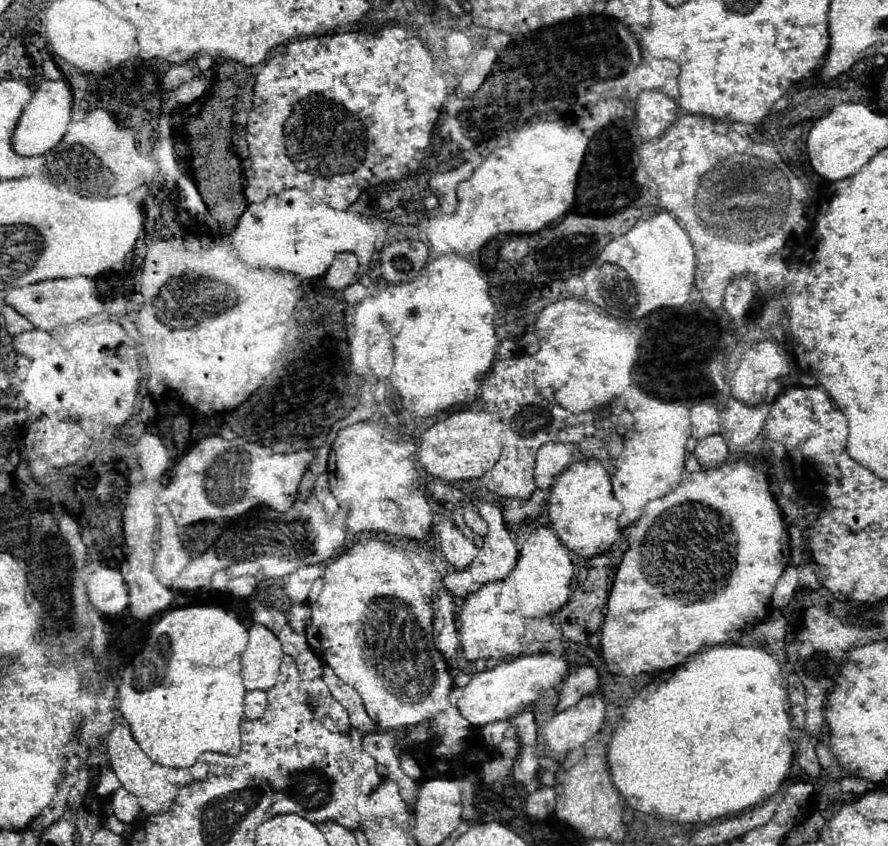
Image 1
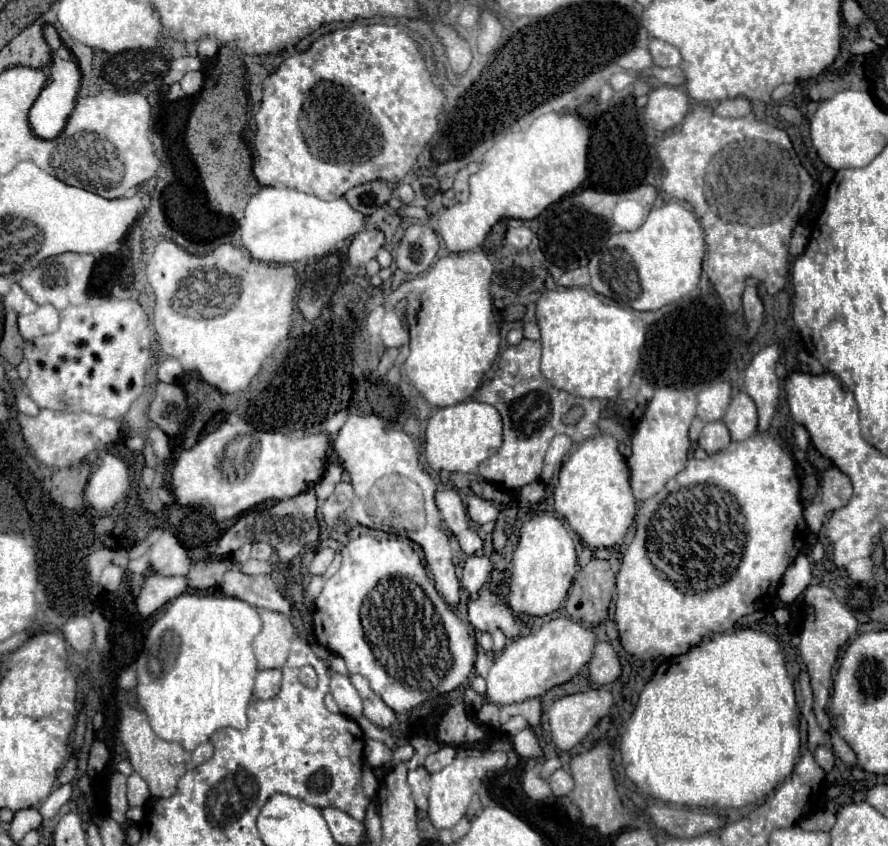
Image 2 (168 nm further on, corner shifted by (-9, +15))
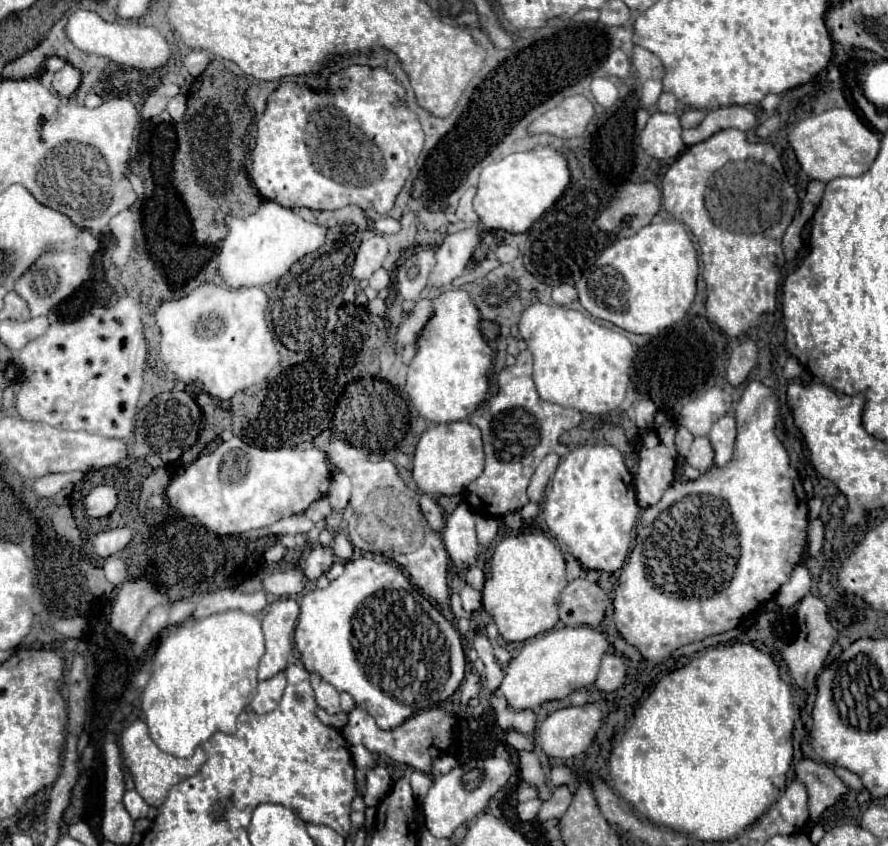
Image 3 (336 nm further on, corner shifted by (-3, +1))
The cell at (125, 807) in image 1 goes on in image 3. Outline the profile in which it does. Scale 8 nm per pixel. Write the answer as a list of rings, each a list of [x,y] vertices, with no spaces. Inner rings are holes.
[[[128,790],[124,794],[124,806],[134,820],[148,816],[148,804],[142,800],[142,796],[136,790]]]

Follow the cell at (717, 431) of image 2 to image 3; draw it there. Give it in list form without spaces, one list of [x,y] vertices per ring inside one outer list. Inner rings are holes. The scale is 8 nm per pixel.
[[[694,438],[690,452],[686,456],[686,462],[690,466],[698,468],[700,472],[706,472],[714,462],[714,450],[710,446],[710,440],[708,438]]]

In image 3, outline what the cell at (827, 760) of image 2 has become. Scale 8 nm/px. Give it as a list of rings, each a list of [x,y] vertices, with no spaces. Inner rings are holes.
[[[802,758],[794,764],[796,778],[806,786],[810,820],[816,822],[818,816],[830,808],[840,796],[848,794],[848,786],[836,776],[836,772],[824,764],[810,758]]]

